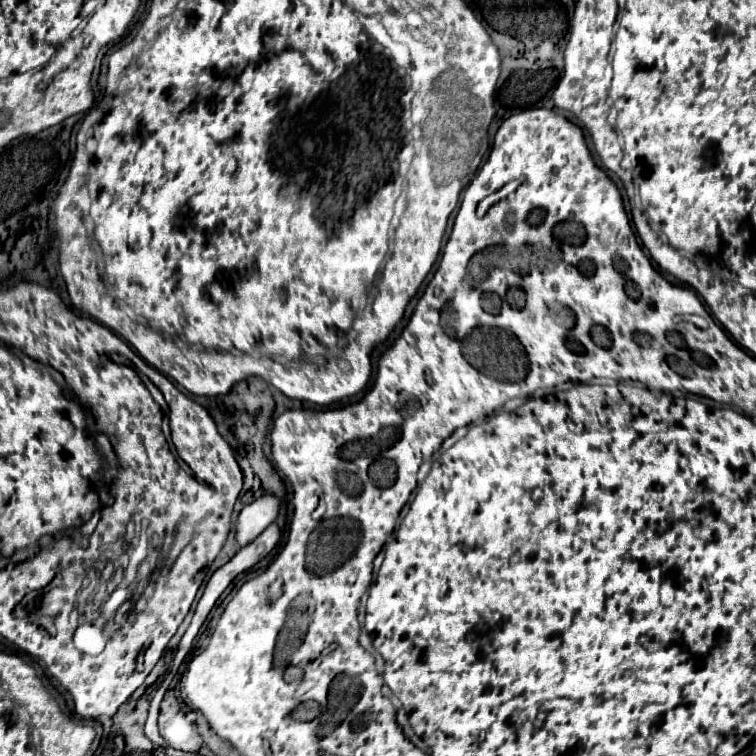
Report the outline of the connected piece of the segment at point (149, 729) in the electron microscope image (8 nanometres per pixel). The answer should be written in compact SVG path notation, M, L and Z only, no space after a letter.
M153 701L153 707L149 709L149 717L147 717L147 723L145 723L145 735L147 735L157 747L165 747L165 741L161 739L161 735L159 735L159 731L157 731L157 713L159 713L159 709L157 709L157 703Z

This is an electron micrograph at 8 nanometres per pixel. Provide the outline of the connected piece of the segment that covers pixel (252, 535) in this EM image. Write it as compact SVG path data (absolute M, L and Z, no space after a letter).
M265 495L253 501L251 505L245 505L235 523L239 549L243 549L253 539L257 539L261 531L275 521L277 513L279 513L279 501L275 495Z

